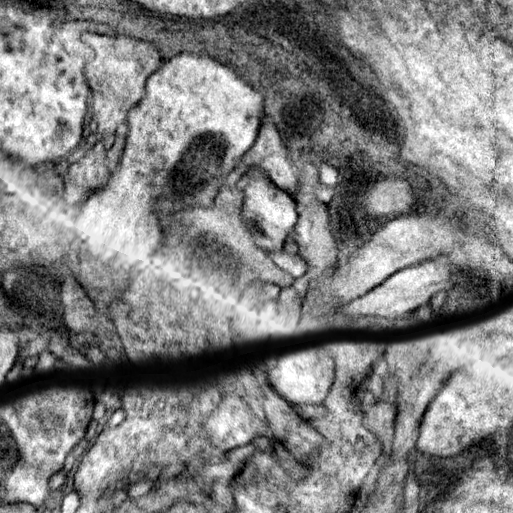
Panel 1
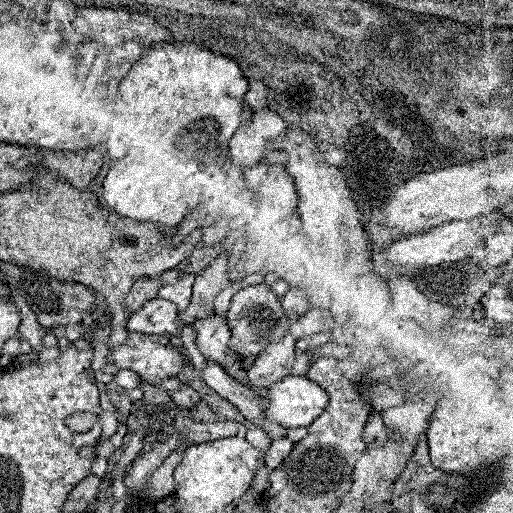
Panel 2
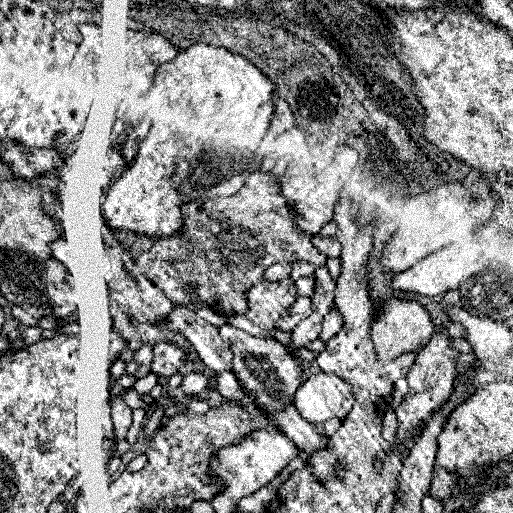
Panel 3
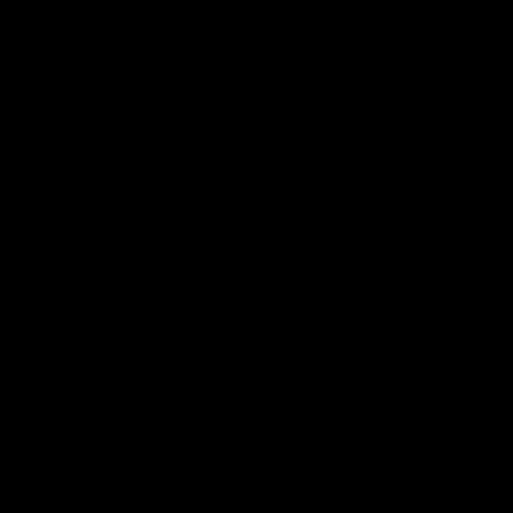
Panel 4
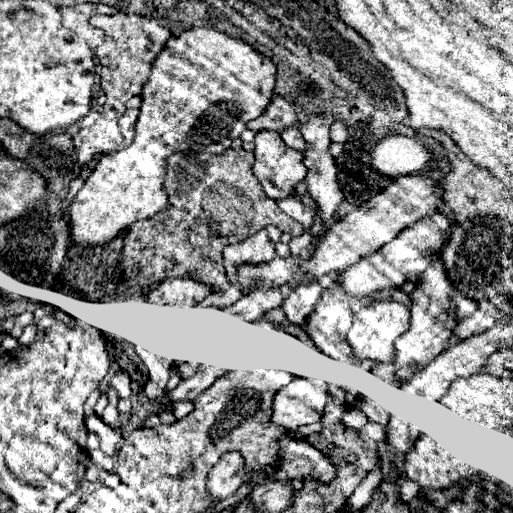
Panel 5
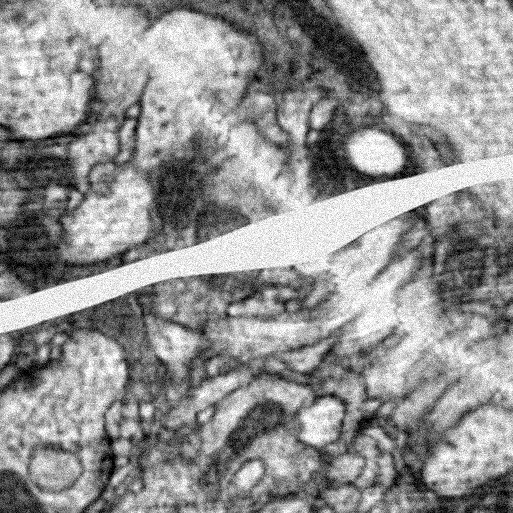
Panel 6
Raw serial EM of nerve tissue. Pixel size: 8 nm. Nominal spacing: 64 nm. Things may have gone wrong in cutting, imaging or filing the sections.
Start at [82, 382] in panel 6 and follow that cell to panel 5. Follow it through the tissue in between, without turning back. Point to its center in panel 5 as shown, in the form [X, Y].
[24, 449]

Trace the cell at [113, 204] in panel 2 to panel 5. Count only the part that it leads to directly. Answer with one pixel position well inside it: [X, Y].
[207, 84]

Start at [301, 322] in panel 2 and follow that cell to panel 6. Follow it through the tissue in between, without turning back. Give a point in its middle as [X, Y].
[303, 361]

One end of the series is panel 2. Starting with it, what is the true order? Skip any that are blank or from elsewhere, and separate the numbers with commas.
2, 3, 1, 5, 6

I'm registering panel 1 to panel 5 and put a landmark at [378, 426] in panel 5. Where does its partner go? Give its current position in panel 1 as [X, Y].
[386, 406]

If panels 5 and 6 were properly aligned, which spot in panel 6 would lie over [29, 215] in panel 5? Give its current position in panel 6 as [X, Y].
[29, 223]

